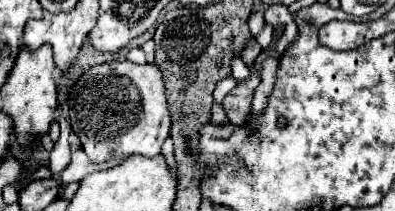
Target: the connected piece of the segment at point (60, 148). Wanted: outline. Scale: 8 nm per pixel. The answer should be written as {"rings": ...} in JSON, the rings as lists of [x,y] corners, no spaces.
{"rings":[[[59,107],[57,113],[59,113],[57,121],[59,121],[59,125],[61,125],[61,135],[59,135],[59,139],[55,141],[55,147],[53,147],[53,151],[51,151],[51,157],[49,157],[49,169],[51,169],[53,179],[57,181],[57,185],[59,185],[59,189],[61,189],[61,187],[63,187],[61,173],[63,173],[63,169],[69,165],[69,161],[71,161],[71,145],[69,145],[71,125],[67,123],[65,113],[63,113],[61,107]]]}

